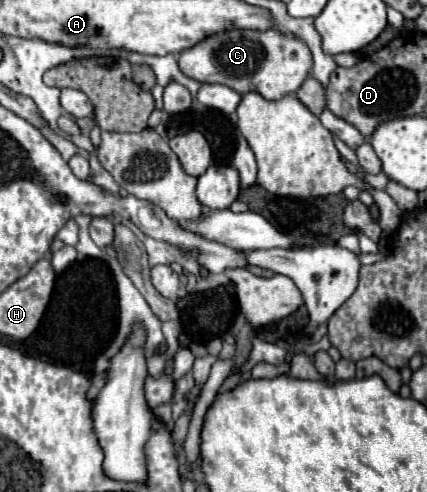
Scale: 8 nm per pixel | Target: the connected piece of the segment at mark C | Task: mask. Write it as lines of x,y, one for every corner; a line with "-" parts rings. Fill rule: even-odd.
228,29
208,35
190,49
178,55
178,67
184,75
200,83
220,83
240,95
256,91
264,99
280,99
292,95
302,81
310,75
312,55
302,39
278,29

